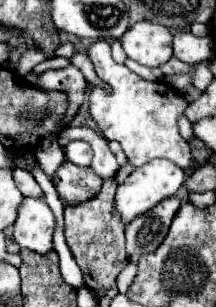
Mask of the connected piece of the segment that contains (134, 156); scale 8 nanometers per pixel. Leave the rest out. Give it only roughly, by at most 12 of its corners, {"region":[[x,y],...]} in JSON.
{"region":[[107,40],[87,54],[105,90],[89,88],[89,112],[139,168],[195,158],[177,118],[187,102],[111,58]]}

